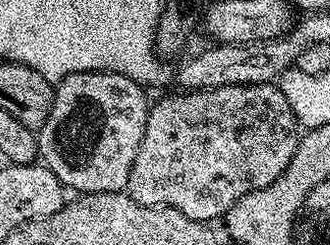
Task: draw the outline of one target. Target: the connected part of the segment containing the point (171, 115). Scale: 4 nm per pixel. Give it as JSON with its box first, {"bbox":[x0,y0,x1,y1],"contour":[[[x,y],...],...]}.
{"bbox":[125,83,300,222],"contour":[[[277,83],[237,84],[223,88],[196,88],[186,91],[178,90],[175,93],[175,96],[166,96],[163,100],[156,101],[155,104],[153,101],[146,113],[144,138],[140,138],[140,150],[136,150],[136,162],[132,162],[132,174],[128,174],[128,182],[125,187],[125,191],[136,202],[153,208],[175,208],[180,210],[180,214],[188,214],[188,218],[193,220],[214,222],[217,216],[218,219],[225,217],[226,211],[237,200],[244,198],[244,194],[248,194],[252,190],[260,190],[264,186],[276,182],[276,178],[280,178],[280,174],[284,174],[288,162],[292,162],[292,158],[298,149],[300,125],[297,118],[294,117],[292,106],[288,106],[288,98],[284,98],[282,89]]]}

